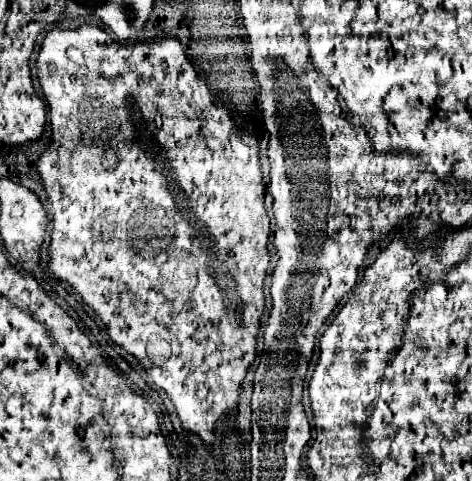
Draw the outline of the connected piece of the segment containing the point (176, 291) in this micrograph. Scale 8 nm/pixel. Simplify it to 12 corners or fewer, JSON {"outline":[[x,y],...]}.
{"outline":[[56,26],[48,268],[210,450],[266,304],[256,132]]}

